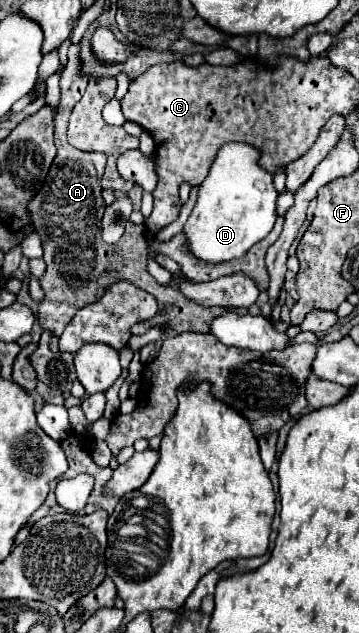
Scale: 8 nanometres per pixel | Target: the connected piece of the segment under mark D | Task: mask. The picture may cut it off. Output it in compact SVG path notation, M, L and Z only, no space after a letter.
M228 142L218 150L218 156L200 184L198 202L184 226L188 248L196 258L206 262L226 262L246 254L262 240L276 222L276 200L272 174L260 166L262 152L252 144Z

